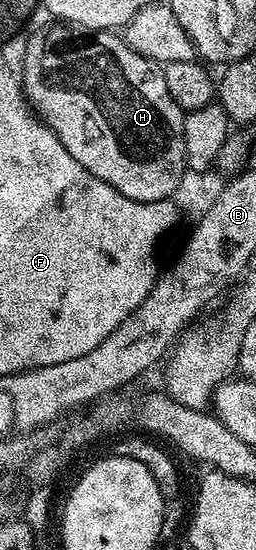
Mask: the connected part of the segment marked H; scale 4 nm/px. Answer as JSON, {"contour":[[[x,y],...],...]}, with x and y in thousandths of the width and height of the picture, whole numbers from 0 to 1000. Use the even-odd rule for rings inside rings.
{"contour":[[[227,49],[242,53],[195,53],[184,60],[148,60],[117,75],[102,89],[102,113],[78,124],[78,153],[90,171],[109,185],[113,196],[156,215],[168,227],[180,227],[250,260],[266,282],[313,296],[375,325],[406,325],[469,355],[535,365],[641,365],[676,360],[691,347],[691,335],[730,311],[727,276],[719,275],[719,207],[688,187],[672,187],[672,173],[656,173],[656,156],[641,153],[641,129],[621,113],[586,109],[582,104],[516,93],[516,85],[492,82],[488,73],[445,56],[309,56],[289,49]]]}

